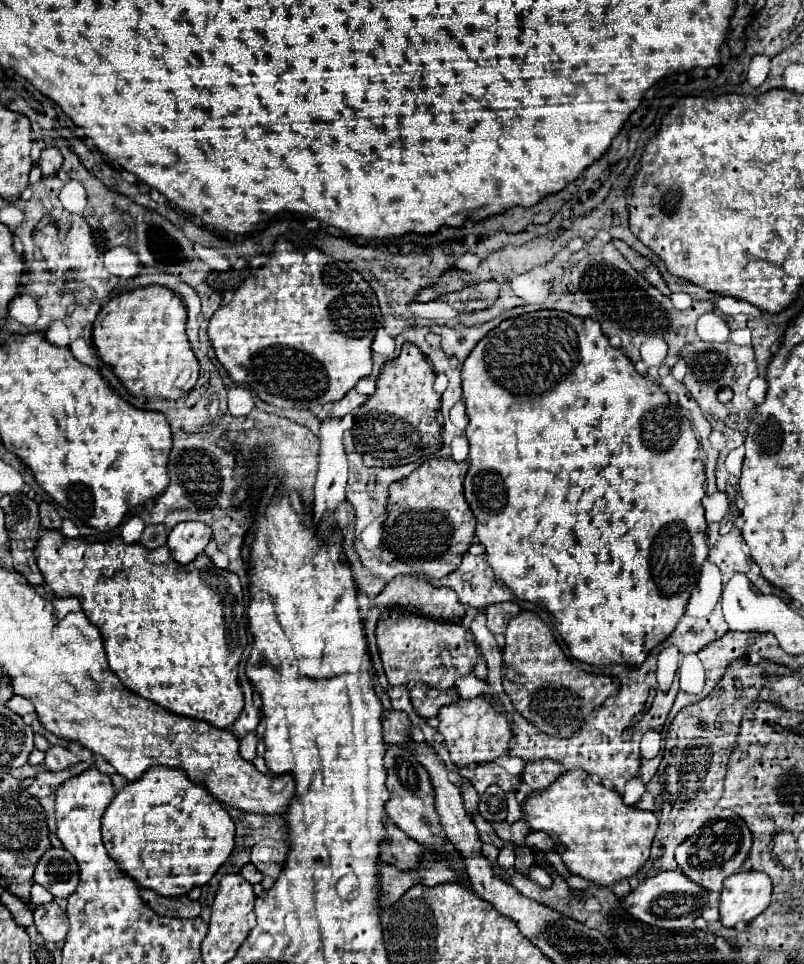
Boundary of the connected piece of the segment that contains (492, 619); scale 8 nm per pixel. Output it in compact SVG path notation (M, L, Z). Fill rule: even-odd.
M495 603L491 607L485 609L487 615L487 627L497 635L497 633L505 633L505 625L509 623L509 619L513 619L519 613L519 605L517 603Z

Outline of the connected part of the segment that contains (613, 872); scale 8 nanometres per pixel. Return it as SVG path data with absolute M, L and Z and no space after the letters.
M580 768L561 773L547 789L529 795L521 811L531 831L543 831L553 839L555 851L573 875L605 887L639 871L649 859L651 841L659 825L657 815L623 805L615 789L603 787Z

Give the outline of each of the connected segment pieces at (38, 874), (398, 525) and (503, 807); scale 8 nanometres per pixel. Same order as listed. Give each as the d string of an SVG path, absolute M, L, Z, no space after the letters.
M51 847L43 859L39 859L33 879L35 883L43 885L53 897L67 899L79 885L79 867L67 849Z
M427 459L409 477L391 485L389 513L383 525L385 549L395 553L399 561L413 565L419 573L427 573L429 577L439 579L453 573L459 567L461 557L471 547L475 535L475 517L471 517L471 509L463 497L467 469L467 461L457 463L453 459Z
M489 787L479 801L479 813L485 821L505 821L507 817L507 795L497 787Z

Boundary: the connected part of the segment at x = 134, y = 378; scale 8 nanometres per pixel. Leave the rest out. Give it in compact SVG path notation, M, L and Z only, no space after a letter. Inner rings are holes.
M147 285L135 291L123 291L101 307L93 325L93 345L101 361L113 367L113 373L131 395L179 399L195 387L199 377L199 361L191 351L185 333L185 323L187 323L187 311L181 297L163 285Z

